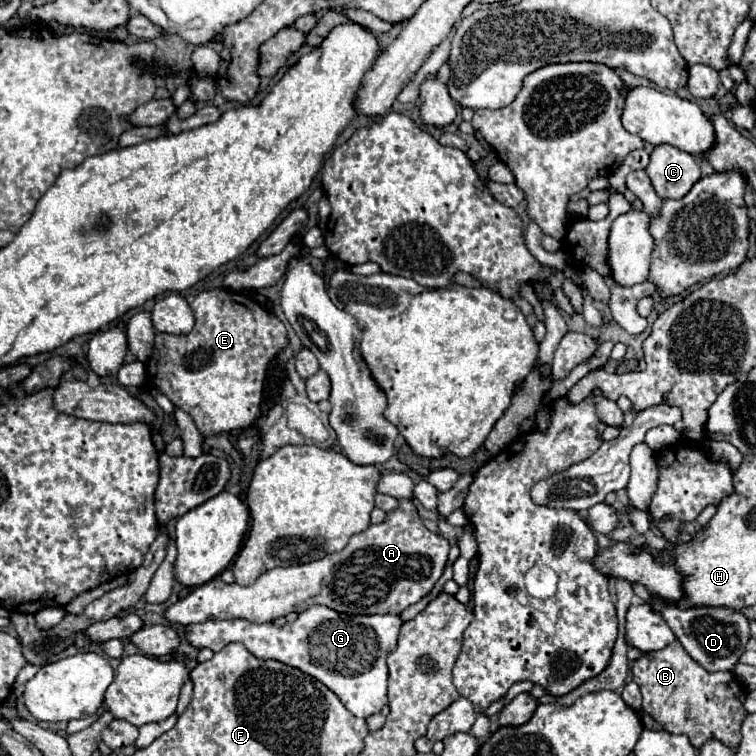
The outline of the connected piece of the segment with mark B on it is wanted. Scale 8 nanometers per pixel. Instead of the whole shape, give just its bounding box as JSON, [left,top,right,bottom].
[632,640,748,748]

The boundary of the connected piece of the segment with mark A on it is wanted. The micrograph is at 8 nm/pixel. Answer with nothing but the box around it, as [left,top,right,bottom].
[166,498,450,626]

